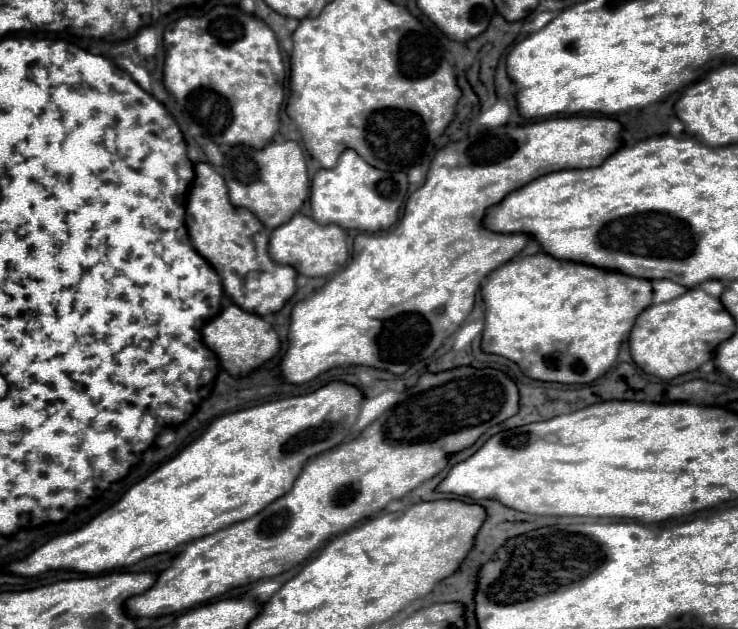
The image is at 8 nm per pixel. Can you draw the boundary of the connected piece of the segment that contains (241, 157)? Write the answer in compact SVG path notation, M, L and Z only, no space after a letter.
M292 140L270 142L260 150L254 150L244 144L232 146L226 152L226 160L218 168L218 172L226 180L230 202L234 206L252 210L258 216L258 220L270 230L288 222L288 218L292 218L292 214L300 210L310 192L310 180L302 148L298 142Z

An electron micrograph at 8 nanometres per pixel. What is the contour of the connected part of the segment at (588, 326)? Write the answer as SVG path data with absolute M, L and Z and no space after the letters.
M544 252L502 264L486 278L480 292L486 304L482 352L512 360L528 378L560 384L590 384L606 374L616 362L620 344L632 330L636 316L652 304L650 280L558 260Z

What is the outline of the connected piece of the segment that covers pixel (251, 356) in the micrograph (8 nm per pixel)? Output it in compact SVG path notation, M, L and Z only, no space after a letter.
M236 304L222 308L222 312L216 318L206 322L202 328L202 338L204 338L204 344L212 352L216 352L222 368L232 376L242 376L252 372L254 368L262 366L266 360L276 356L280 350L280 340L274 328L262 316L244 312Z

